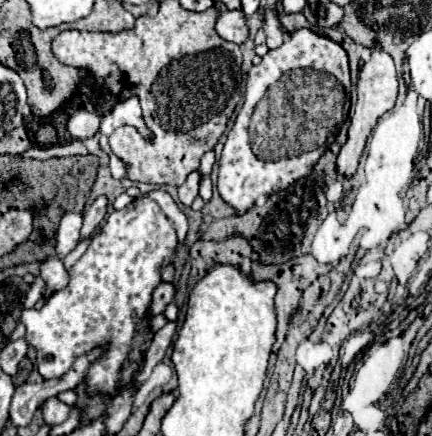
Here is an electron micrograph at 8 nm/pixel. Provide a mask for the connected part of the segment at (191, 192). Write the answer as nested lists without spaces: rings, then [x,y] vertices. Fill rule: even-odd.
[[[192,171],[184,185],[178,187],[178,197],[184,205],[192,205],[192,201],[198,197],[198,183],[200,183],[200,173]]]

